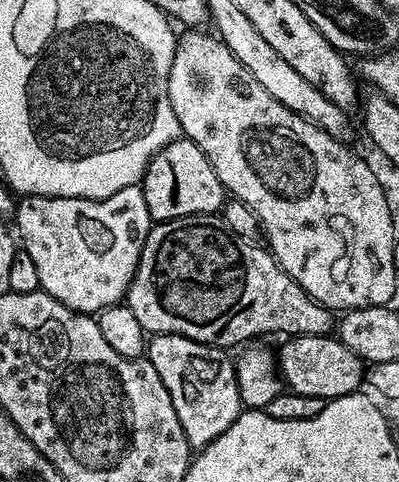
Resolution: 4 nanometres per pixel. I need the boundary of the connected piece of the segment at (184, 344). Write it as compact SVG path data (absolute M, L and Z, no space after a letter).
M153 334L146 346L147 361L154 364L154 368L158 372L158 376L162 376L162 384L166 384L166 392L170 392L172 403L174 404L174 412L178 412L178 420L182 424L182 428L188 437L188 445L193 451L199 452L204 447L209 446L218 436L222 436L222 432L226 432L226 428L230 428L230 424L234 424L234 420L242 412L242 403L240 401L240 393L238 392L238 380L236 379L236 364L230 357L229 351L219 346L207 346L201 342L190 340L186 336L178 336L177 334Z

